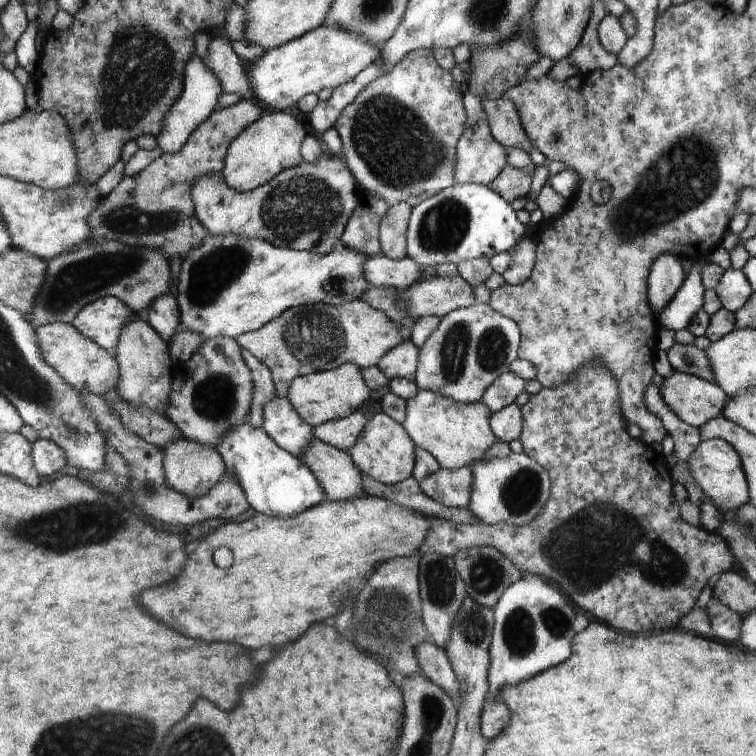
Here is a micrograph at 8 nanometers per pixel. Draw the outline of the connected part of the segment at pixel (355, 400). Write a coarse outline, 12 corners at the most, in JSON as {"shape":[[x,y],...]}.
{"shape":[[362,368],[297,377],[287,397],[314,428],[370,398]]}

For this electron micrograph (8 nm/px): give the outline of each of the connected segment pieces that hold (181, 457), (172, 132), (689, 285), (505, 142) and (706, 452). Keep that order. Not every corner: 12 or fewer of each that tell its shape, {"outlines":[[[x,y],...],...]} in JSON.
{"outlines":[[[184,437],[159,447],[165,477],[189,499],[225,477],[217,447]],[[195,52],[157,137],[174,154],[214,112],[220,80]],[[693,263],[681,289],[659,313],[664,330],[688,328],[702,308],[702,264]],[[505,96],[482,98],[492,138],[507,150],[534,148],[518,108]],[[701,441],[684,465],[724,514],[749,504],[741,455]]]}

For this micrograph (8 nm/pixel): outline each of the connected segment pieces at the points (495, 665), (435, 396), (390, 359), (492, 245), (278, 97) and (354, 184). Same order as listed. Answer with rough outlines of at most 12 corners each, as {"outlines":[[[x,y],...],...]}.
{"outlines":[[[540,575],[493,610],[488,700],[564,662],[580,612]],[[422,388],[407,401],[408,431],[454,470],[494,442],[490,408]],[[405,340],[377,365],[388,380],[414,381],[421,351]],[[457,183],[413,207],[408,256],[489,261],[526,225],[501,194]],[[325,24],[244,63],[282,112],[350,82],[381,48]],[[340,154],[250,192],[193,182],[210,235],[328,254],[359,205]]]}

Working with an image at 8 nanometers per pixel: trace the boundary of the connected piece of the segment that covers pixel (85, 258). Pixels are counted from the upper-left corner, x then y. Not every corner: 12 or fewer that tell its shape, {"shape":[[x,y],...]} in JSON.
{"shape":[[122,240],[48,260],[26,318],[71,323],[119,298],[143,315],[170,293],[162,250]]}

